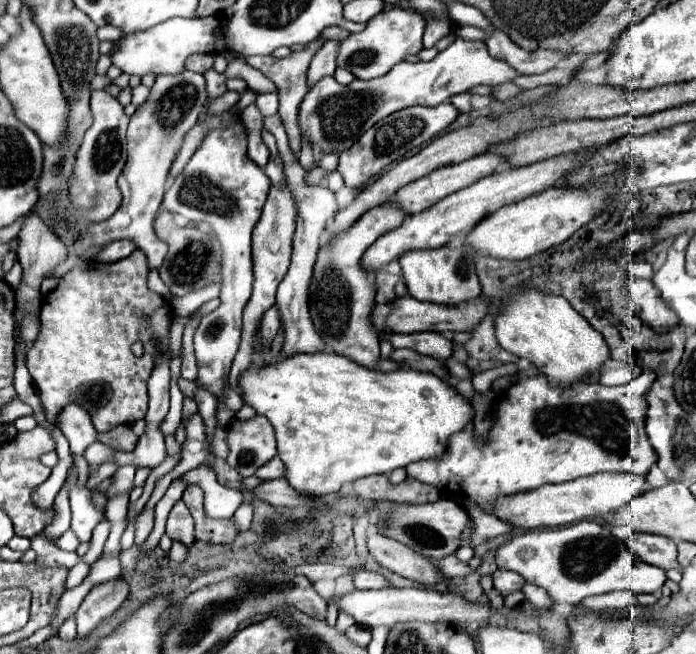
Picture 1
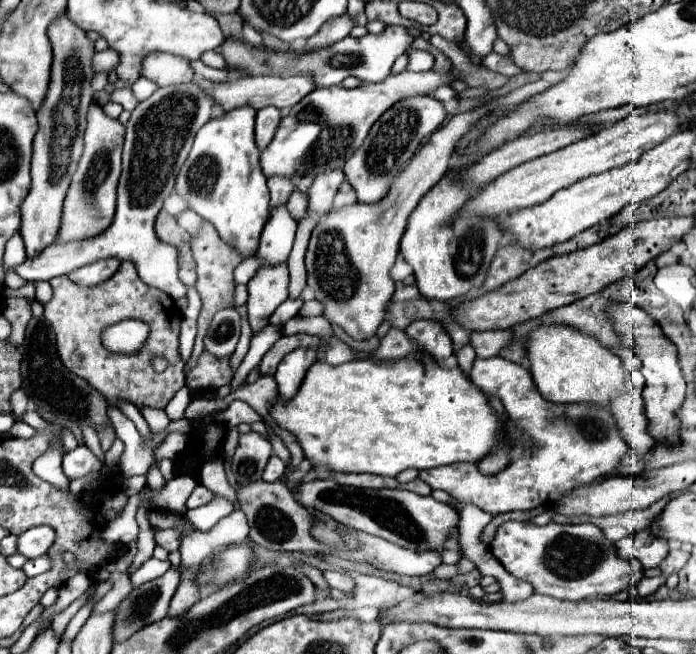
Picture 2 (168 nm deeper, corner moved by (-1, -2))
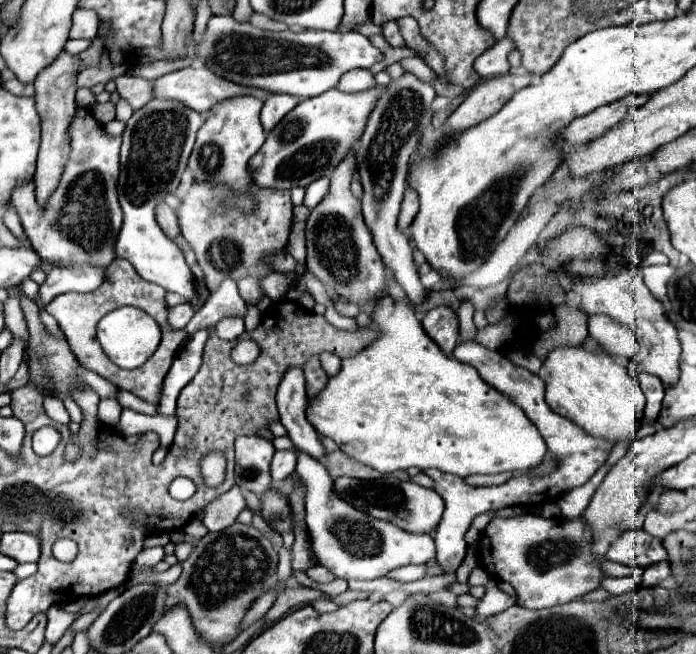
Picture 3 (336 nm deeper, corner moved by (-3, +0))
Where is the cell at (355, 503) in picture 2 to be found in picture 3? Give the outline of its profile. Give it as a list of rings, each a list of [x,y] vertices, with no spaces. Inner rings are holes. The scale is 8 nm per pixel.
[[[384,476],[380,480],[336,478],[334,492],[342,500],[348,500],[354,508],[360,508],[360,512],[374,516],[378,520],[388,520],[388,522],[396,524],[398,528],[404,528],[404,532],[432,534],[444,512],[444,500],[434,490],[422,488],[414,482],[400,482],[394,476]]]

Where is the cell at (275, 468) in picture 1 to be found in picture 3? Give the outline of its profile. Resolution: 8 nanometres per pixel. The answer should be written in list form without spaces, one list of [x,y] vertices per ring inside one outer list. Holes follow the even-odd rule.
[[[276,452],[270,464],[270,472],[272,472],[272,480],[278,484],[284,478],[288,478],[296,468],[296,454],[294,452]]]

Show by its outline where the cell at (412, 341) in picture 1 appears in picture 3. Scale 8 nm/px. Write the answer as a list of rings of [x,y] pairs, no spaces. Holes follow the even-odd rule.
[[[446,306],[432,308],[424,314],[422,326],[424,326],[426,334],[440,346],[440,350],[446,356],[452,356],[454,344],[458,344],[458,320],[456,320],[456,328],[454,328],[454,312]],[[454,330],[456,330],[456,340],[454,340]]]

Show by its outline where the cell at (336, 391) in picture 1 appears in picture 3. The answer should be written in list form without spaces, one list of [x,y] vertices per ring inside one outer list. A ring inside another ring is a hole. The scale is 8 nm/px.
[[[384,296],[376,300],[372,318],[382,332],[380,338],[356,356],[342,360],[340,372],[330,376],[326,388],[308,400],[306,416],[320,436],[334,440],[352,460],[378,472],[396,472],[416,466],[420,470],[438,468],[466,478],[470,474],[524,472],[544,460],[546,442],[522,408],[488,386],[476,368],[448,358],[424,332],[408,302],[394,302],[390,296]]]

